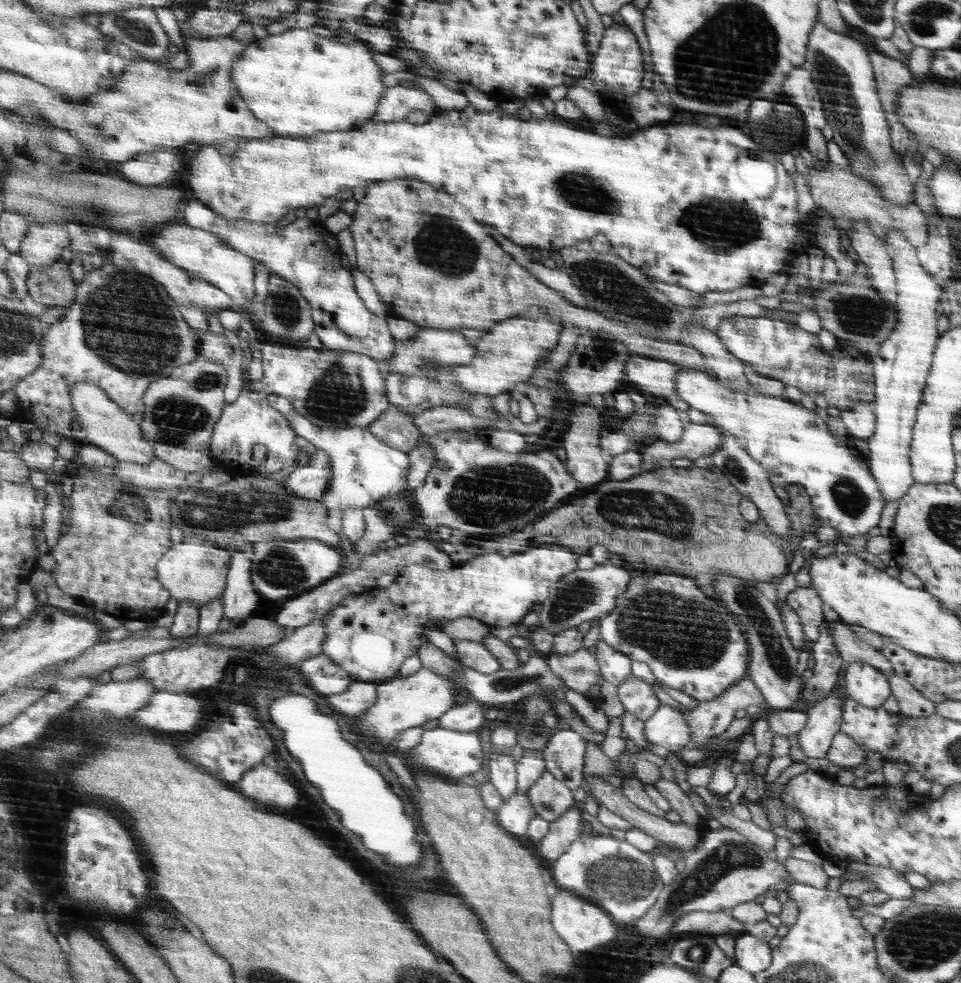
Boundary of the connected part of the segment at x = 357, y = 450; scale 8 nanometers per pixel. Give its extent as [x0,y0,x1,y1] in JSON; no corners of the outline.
[270,395,408,510]

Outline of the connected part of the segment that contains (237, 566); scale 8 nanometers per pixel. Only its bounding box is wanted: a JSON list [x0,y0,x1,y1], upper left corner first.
[225,551,262,618]

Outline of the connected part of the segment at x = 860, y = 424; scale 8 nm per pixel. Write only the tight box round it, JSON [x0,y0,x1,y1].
[840,402,875,440]

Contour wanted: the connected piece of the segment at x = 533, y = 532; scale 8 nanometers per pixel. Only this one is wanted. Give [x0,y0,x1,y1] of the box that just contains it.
[452,465,817,585]

